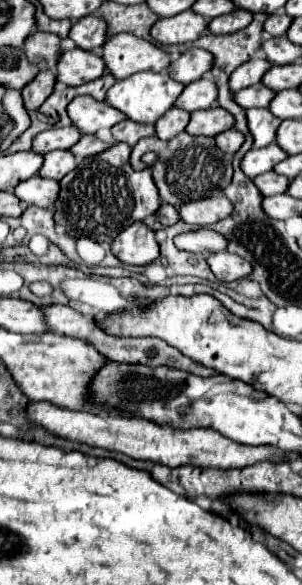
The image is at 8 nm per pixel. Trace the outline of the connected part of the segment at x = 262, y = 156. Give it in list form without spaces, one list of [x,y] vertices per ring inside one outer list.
[[[270,143],[266,147],[252,147],[240,161],[240,167],[244,171],[246,177],[256,177],[260,173],[266,173],[270,171],[278,161],[282,161],[286,157],[286,153],[276,145],[276,143]]]

